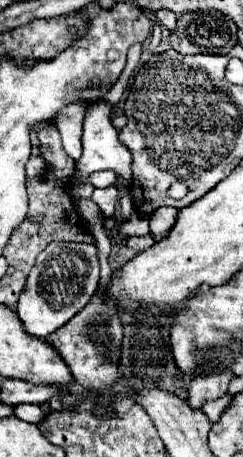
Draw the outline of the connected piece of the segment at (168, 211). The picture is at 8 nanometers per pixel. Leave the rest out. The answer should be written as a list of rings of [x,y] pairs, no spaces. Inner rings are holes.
[[[170,206],[158,208],[150,216],[150,234],[156,236],[156,238],[166,236],[170,232],[170,228],[174,226],[174,222],[176,222],[176,214],[178,214],[176,208],[170,208]]]

